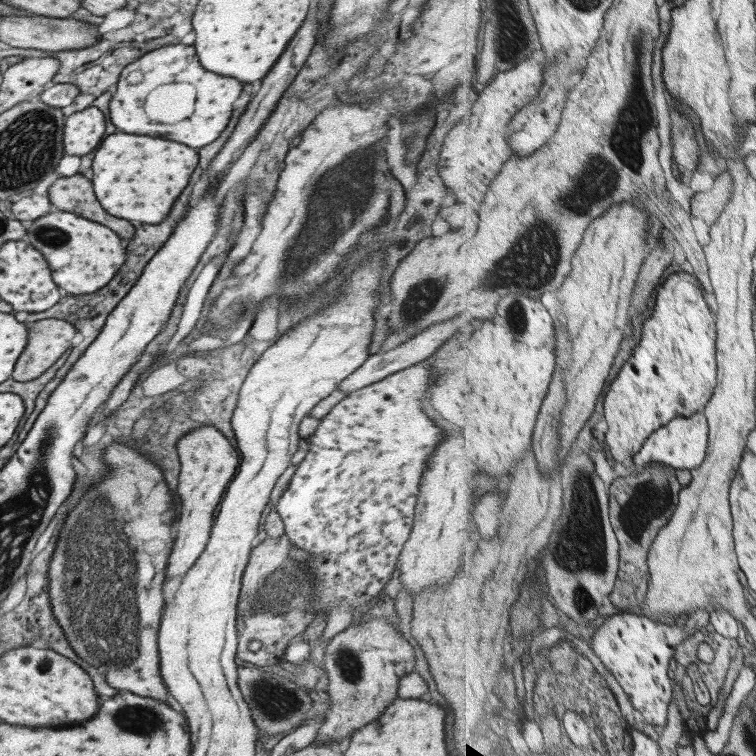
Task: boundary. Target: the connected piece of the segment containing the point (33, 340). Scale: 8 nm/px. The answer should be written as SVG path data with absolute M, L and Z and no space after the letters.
M42 319L28 329L28 342L11 377L18 382L38 378L70 348L77 328L62 319Z

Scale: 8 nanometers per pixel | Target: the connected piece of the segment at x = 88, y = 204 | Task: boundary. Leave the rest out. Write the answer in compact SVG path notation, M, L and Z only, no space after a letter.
M76 174L72 178L60 178L48 188L50 202L64 212L74 212L78 216L86 216L86 220L94 220L98 224L108 226L114 230L120 238L132 238L134 226L128 220L118 220L116 216L106 214L106 210L100 208L92 182L84 178L82 174Z

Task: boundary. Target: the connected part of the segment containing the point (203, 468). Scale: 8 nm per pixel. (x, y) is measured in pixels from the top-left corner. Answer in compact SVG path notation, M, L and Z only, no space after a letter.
M206 424L190 431L176 443L179 462L182 469L179 472L176 494L180 498L182 509L178 516L178 529L175 533L174 546L169 554L169 563L165 580L185 574L203 554L213 529L214 512L220 504L224 492L233 480L240 464L240 454L228 437L222 435L214 424Z

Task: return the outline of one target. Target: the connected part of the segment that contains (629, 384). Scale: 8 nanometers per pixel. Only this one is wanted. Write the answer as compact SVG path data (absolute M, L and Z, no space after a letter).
M686 271L673 274L659 289L654 313L644 322L641 342L610 385L605 399L605 418L609 424L607 444L613 458L621 462L632 475L641 471L635 458L650 437L678 417L692 417L706 411L714 399L720 375L717 319L717 314L706 299L702 281L696 274Z

